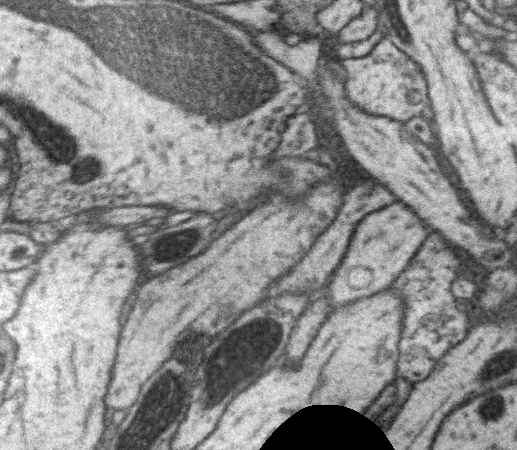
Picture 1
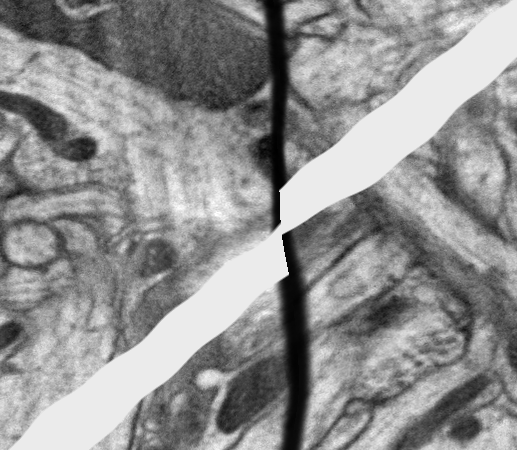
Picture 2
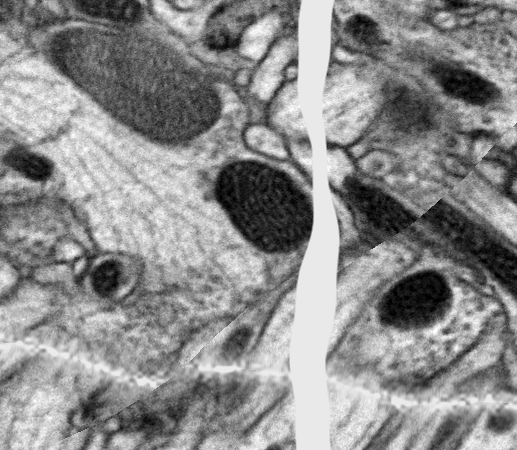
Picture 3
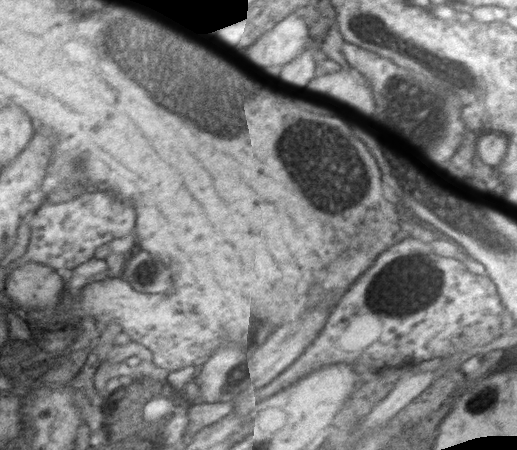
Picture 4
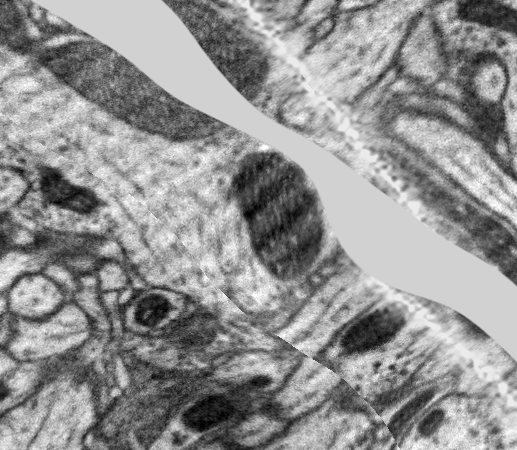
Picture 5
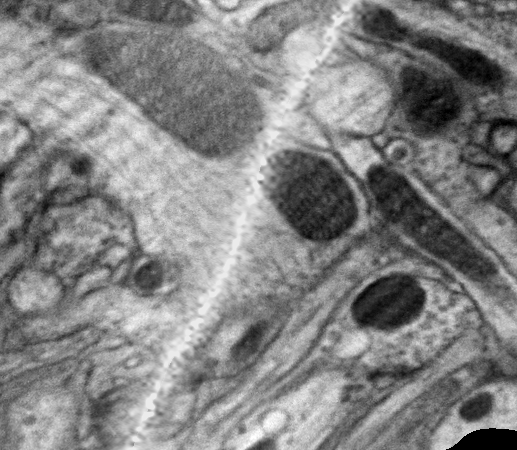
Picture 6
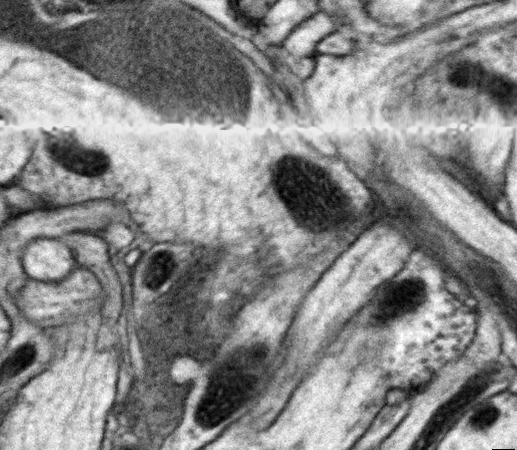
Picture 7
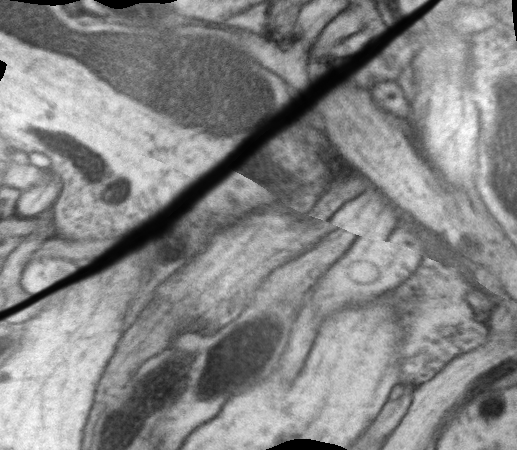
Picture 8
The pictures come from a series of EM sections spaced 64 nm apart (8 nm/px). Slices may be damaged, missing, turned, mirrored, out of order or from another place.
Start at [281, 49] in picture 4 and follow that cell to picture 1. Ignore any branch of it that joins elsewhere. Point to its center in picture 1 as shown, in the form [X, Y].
[349, 6]

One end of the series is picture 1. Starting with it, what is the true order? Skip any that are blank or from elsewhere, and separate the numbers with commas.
1, 8, 2, 7, 5, 3, 6, 4

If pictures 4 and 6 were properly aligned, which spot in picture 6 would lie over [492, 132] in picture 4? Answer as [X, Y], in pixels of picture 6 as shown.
[508, 122]

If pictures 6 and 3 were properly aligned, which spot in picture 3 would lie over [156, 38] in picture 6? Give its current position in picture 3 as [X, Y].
[114, 37]

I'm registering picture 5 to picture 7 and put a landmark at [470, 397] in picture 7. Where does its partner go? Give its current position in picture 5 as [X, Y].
[422, 402]

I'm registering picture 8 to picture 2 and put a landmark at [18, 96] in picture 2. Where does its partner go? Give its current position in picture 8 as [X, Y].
[60, 135]

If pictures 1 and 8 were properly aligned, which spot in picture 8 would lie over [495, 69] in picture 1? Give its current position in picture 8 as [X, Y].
[498, 48]

